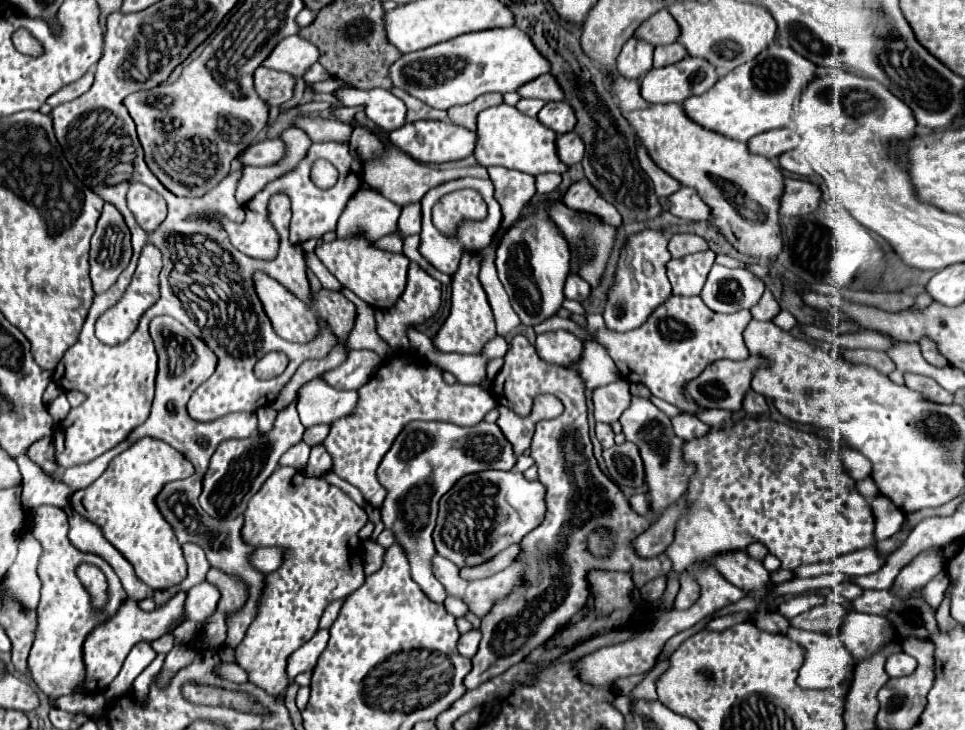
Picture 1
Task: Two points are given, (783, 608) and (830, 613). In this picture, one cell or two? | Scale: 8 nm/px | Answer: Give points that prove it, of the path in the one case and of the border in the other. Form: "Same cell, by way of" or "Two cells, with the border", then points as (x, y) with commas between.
Two cells, with the border (791, 621), (794, 617), (804, 612), (807, 612), (810, 608), (813, 608), (815, 605), (825, 603), (827, 599)

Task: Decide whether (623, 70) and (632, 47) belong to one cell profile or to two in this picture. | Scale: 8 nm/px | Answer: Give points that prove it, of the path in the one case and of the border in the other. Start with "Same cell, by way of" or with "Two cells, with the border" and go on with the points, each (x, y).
Same cell, by way of (622, 58)

